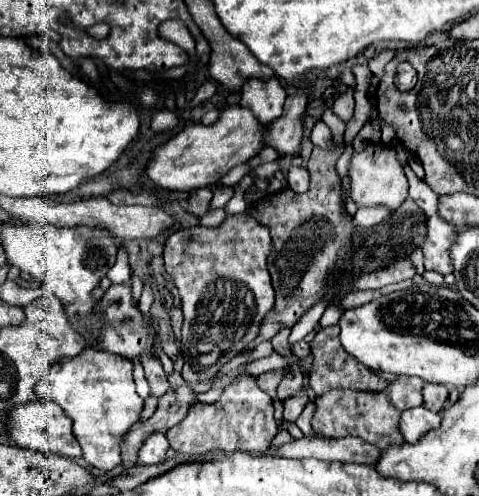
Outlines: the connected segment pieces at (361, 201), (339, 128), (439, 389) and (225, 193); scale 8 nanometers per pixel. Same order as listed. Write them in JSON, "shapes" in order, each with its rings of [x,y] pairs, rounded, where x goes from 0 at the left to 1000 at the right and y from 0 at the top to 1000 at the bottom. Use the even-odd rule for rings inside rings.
{"shapes":[[[[766,290],[758,302],[737,306],[729,327],[729,363],[733,363],[733,403],[754,415],[804,415],[812,427],[825,427],[850,399],[854,371],[841,347],[841,335],[825,319],[825,302],[804,290]]],[[[683,218],[683,222],[674,226],[670,242],[691,258],[699,286],[712,286],[712,282],[716,282],[716,266],[720,266],[720,246],[716,246],[712,238],[704,238],[704,234],[695,230],[695,222],[691,222],[691,218]]],[[[887,774],[883,778],[883,798],[887,798],[887,810],[883,819],[891,819],[891,827],[904,827],[904,831],[921,831],[925,827],[925,815],[933,810],[933,782],[929,778],[908,778],[908,774]]],[[[470,377],[466,381],[449,381],[445,387],[445,399],[436,413],[436,423],[447,423],[463,419],[474,411],[474,407],[484,399],[489,385],[480,377]]]]}

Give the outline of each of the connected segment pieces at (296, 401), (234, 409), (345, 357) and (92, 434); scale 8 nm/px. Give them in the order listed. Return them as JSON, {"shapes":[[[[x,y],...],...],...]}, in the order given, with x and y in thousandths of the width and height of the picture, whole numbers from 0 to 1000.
{"shapes":[[[[628,786],[624,798],[616,798],[616,802],[608,802],[608,806],[599,806],[599,810],[591,815],[591,823],[595,823],[591,843],[595,843],[599,851],[616,851],[616,847],[624,843],[624,835],[633,831],[637,810],[641,810],[641,794],[637,794],[637,786]]],[[[503,758],[491,774],[466,786],[466,798],[449,815],[407,815],[399,835],[349,871],[361,907],[382,915],[428,915],[436,907],[520,907],[553,911],[578,875],[570,843],[570,806],[553,794],[524,758]]],[[[687,657],[687,661],[674,661],[670,669],[662,669],[649,690],[649,710],[653,710],[653,734],[645,742],[641,770],[645,770],[645,782],[653,786],[653,794],[662,794],[662,798],[670,798],[695,782],[800,790],[812,778],[808,766],[795,770],[795,762],[775,742],[762,746],[762,738],[741,718],[720,710],[720,702],[708,690],[708,657]]],[[[182,702],[165,718],[132,726],[106,742],[106,750],[77,774],[77,786],[90,802],[115,806],[144,843],[152,843],[152,875],[161,879],[169,903],[173,903],[173,923],[198,940],[203,948],[228,956],[253,935],[253,887],[257,875],[290,847],[290,835],[299,827],[294,798],[282,790],[282,770],[278,770],[278,734],[265,722],[253,722],[232,710],[215,710],[207,702]]]]}

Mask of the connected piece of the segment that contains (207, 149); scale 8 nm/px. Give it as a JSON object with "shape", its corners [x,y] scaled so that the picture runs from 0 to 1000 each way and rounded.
{"shape":[[[478,214],[441,254],[395,246],[349,290],[324,298],[307,335],[307,355],[324,375],[370,387],[441,375],[486,335],[520,327],[553,298],[553,258],[557,250],[545,250],[528,226],[507,214]]]}

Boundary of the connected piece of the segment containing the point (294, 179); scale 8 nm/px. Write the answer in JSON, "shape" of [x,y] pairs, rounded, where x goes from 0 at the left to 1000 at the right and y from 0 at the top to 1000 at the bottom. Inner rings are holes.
{"shape":[[[608,335],[603,351],[599,351],[599,367],[612,387],[628,391],[645,379],[645,347],[633,335]]]}

